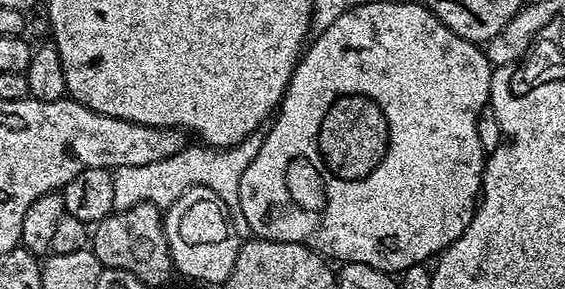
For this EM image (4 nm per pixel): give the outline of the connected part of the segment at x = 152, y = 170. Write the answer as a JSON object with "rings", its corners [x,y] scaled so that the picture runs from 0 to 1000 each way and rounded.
{"rings":[[[453,457],[421,491],[418,505],[382,512],[338,498],[299,554],[278,554],[278,567],[211,574],[200,595],[204,727],[227,727],[251,699],[267,699],[278,716],[297,720],[331,657],[342,654],[345,644],[361,644],[375,654],[396,696],[425,827],[442,827],[446,806],[434,761],[434,734],[427,734],[423,654],[427,651],[427,609],[434,609],[434,581],[441,581],[441,567],[448,567],[448,540],[455,540],[455,526],[462,526],[464,495],[465,464]]]}

